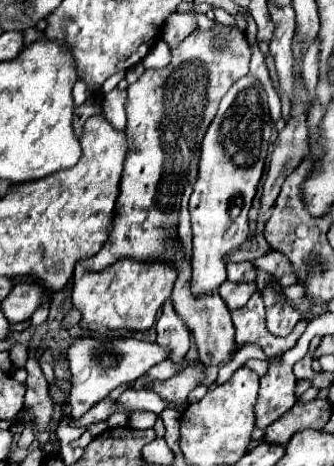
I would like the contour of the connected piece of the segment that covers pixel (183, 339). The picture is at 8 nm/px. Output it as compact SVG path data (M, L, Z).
M167 299L163 305L163 315L157 321L157 345L165 345L171 349L171 355L167 357L175 365L179 365L190 348L191 335L185 327L185 323L177 317L171 301Z

